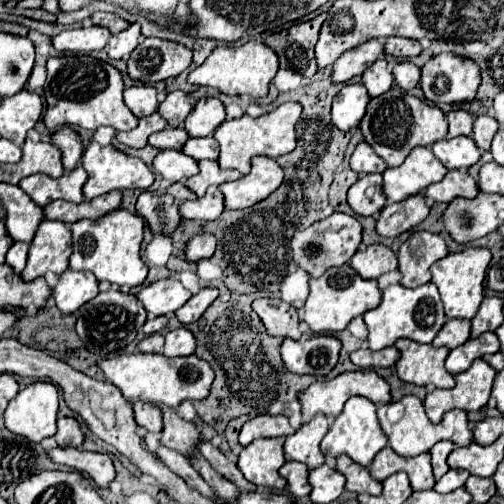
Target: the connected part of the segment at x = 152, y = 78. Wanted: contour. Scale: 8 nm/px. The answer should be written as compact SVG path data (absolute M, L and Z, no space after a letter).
M144 38L128 58L128 74L140 82L160 82L184 72L192 62L192 50L180 42Z

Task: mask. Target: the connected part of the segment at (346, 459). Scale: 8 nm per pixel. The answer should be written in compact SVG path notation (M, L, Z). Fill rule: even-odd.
M346 454L338 456L336 470L346 476L346 490L352 490L352 492L358 492L358 494L368 492L368 494L374 494L374 496L382 494L382 484L370 476L368 468L356 464L350 456L346 456Z

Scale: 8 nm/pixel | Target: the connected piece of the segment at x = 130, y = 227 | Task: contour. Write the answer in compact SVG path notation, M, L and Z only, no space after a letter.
M116 208L108 214L104 214L100 220L78 220L70 226L72 230L72 248L74 254L70 256L70 268L72 270L90 270L98 280L108 280L110 284L118 286L140 286L146 280L148 266L140 260L140 242L142 242L142 228L144 220L136 214L130 214L124 208Z

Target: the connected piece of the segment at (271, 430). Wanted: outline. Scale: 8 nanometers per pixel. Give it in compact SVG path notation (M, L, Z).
M260 414L248 420L240 432L240 444L246 446L256 438L276 438L276 436L290 436L294 428L288 424L286 416L270 416Z

